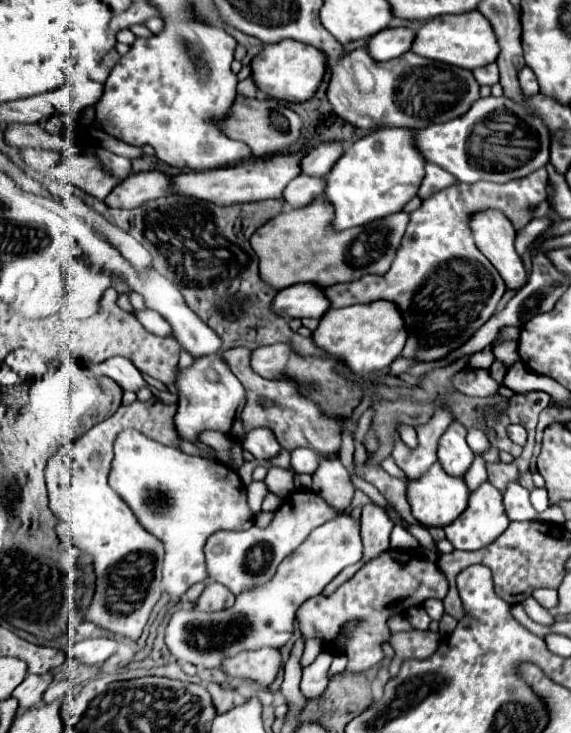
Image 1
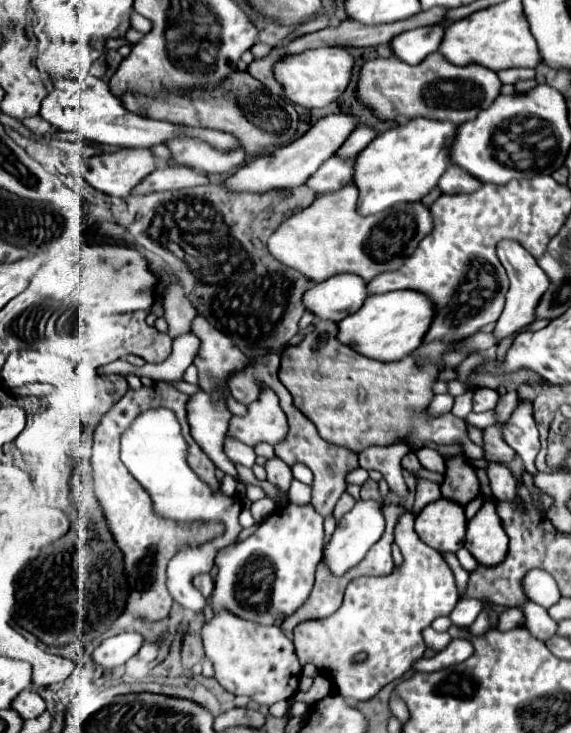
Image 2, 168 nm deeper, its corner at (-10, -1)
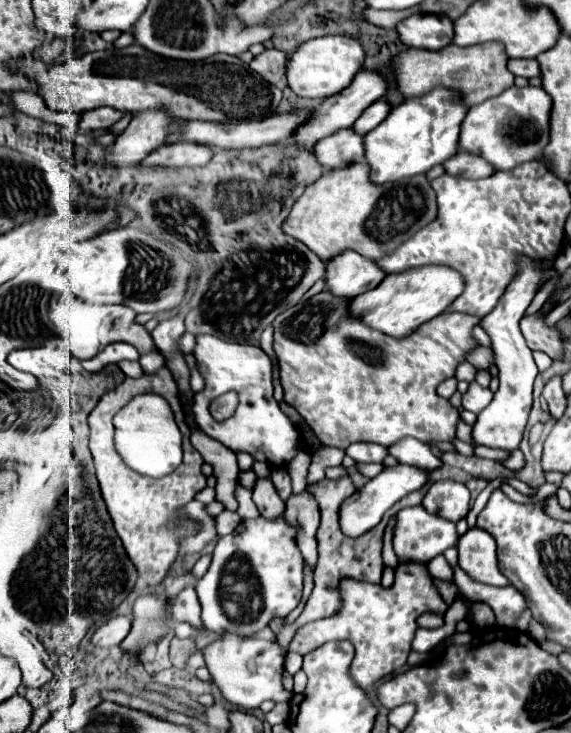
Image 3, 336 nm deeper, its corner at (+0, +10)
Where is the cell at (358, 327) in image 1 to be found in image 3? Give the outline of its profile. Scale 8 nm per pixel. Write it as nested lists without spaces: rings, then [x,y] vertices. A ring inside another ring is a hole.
[[[446,266],[412,268],[400,274],[388,274],[374,290],[368,290],[348,304],[348,314],[392,338],[404,338],[420,324],[438,316],[464,290],[462,276]]]

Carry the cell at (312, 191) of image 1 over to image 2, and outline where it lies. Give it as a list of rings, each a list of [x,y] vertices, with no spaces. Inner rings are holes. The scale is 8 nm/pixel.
[[[332,155],[322,167],[306,181],[306,185],[314,187],[316,193],[326,191],[338,191],[344,185],[350,185],[354,179],[354,159],[342,159],[338,155]]]

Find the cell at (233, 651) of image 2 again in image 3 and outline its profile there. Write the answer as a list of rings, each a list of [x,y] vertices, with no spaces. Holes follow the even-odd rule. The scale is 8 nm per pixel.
[[[224,632],[214,642],[210,642],[202,650],[202,654],[212,674],[212,680],[220,688],[222,696],[228,702],[236,704],[238,708],[252,710],[252,708],[258,708],[264,700],[272,700],[272,702],[290,700],[290,692],[286,692],[282,686],[286,652],[280,648],[276,640],[236,636],[232,632]]]

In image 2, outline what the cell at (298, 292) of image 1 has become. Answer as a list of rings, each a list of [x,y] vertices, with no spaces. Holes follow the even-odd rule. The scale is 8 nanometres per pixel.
[[[352,273],[334,275],[306,291],[306,309],[318,319],[342,321],[366,301],[366,281]]]

